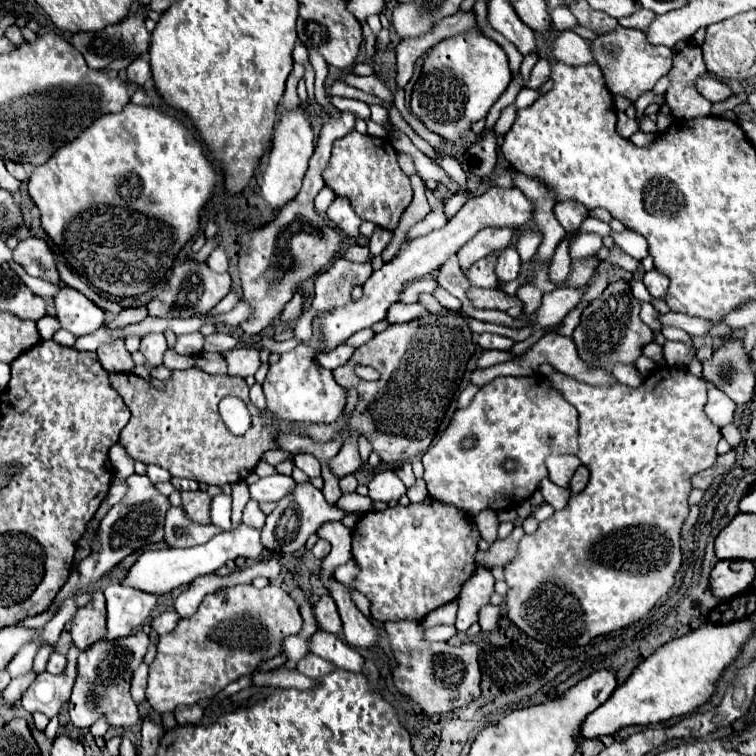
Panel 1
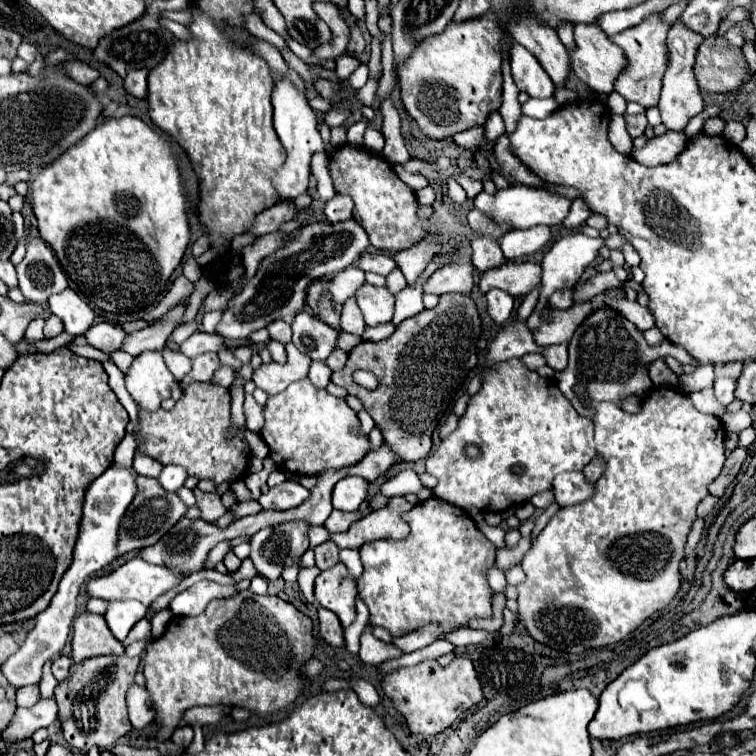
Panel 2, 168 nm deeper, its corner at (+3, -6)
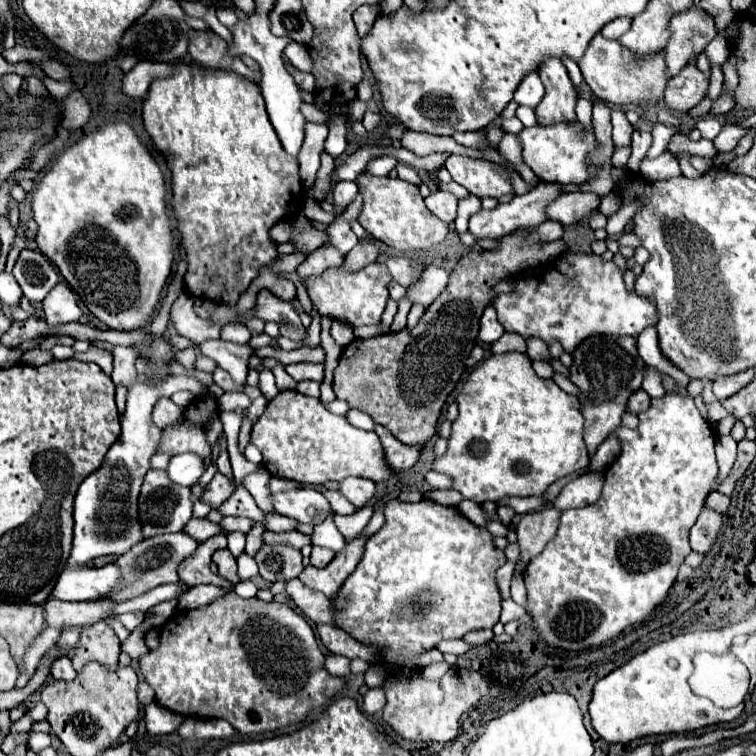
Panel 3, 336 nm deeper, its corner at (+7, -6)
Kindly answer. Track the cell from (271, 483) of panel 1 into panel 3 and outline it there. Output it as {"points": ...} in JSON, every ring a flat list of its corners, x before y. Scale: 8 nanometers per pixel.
{"points":[[300,488,290,492,280,492,272,496,278,514,288,516,300,524,320,524,332,514,328,500,314,488]]}

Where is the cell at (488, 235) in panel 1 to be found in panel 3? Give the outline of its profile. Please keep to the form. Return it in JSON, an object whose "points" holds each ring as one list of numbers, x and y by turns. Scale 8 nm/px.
{"points":[[426,266,424,268,424,280,420,280,416,286,408,288,408,300,412,304,422,304,424,308,428,308,436,296,440,296,440,292,446,288,448,284,448,272,436,266]]}

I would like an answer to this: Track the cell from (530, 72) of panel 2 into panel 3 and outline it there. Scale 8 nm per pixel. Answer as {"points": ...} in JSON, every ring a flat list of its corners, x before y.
{"points":[[528,74,520,82,518,90,514,92,514,102,530,106,530,108,536,108,540,104,542,96,544,96,544,86,540,82,540,76,538,74]]}

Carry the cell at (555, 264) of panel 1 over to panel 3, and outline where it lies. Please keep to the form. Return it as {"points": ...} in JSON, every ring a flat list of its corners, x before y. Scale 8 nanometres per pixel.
{"points":[[504,334,500,340,492,344,492,354,508,354,508,352,526,354,526,340,516,334]]}

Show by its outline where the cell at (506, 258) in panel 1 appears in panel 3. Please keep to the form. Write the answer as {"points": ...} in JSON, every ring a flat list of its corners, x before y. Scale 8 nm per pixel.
{"points":[[488,306,484,310,484,316,480,320,480,332,478,332,478,338,486,344,492,344,496,342,500,336,504,334,504,328,500,326,500,322,496,320,496,310,494,306]]}

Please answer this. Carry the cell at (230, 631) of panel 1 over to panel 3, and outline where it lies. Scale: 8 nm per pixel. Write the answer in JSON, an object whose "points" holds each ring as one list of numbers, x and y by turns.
{"points":[[234,590,216,598,208,606,176,612,160,628,160,648,140,658,140,672,156,692,156,702,180,716,192,718,224,718,240,734,264,734,304,722,312,710,322,708,340,690,346,680,328,674,324,654,314,638,308,622,290,606,278,602,262,602,258,598,244,600]]}

